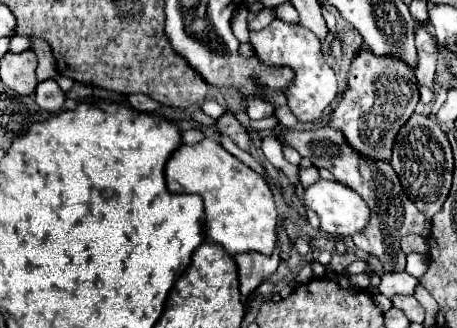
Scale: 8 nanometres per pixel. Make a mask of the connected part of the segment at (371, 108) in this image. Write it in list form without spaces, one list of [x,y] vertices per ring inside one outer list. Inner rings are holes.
[[[363,48],[351,62],[347,90],[341,94],[339,104],[329,116],[327,126],[339,130],[347,144],[371,160],[389,160],[395,144],[395,134],[411,118],[419,100],[415,72],[397,58],[379,58],[371,50]],[[357,132],[357,134],[355,134]]]

